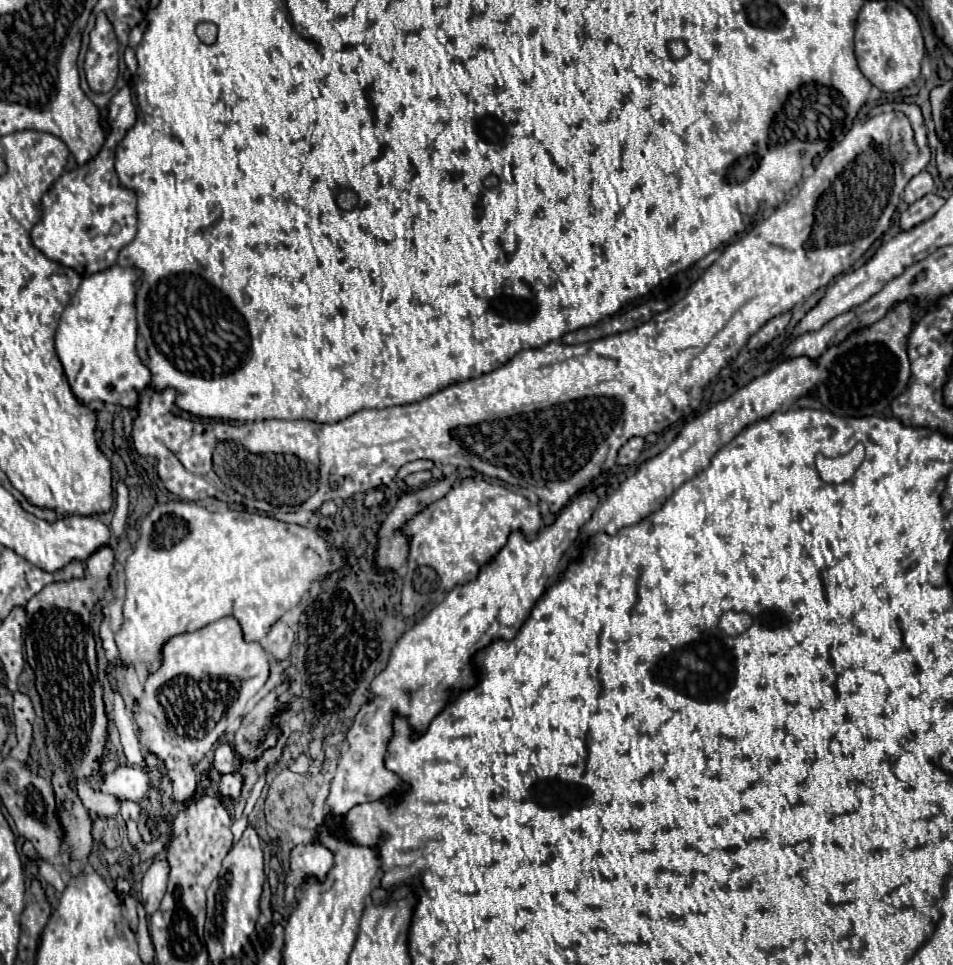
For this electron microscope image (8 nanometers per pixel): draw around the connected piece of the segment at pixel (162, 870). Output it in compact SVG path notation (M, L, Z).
M166 858L154 860L152 866L144 872L142 882L140 882L140 896L142 896L140 902L148 914L158 910L158 906L164 898L164 892L166 892L168 874L170 874L170 866L168 866Z

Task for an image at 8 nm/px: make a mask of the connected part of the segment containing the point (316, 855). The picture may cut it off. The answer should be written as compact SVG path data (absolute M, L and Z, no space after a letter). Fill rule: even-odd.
M312 838L304 846L296 846L290 854L290 874L286 878L286 902L296 902L298 886L308 878L324 878L332 866L332 854Z

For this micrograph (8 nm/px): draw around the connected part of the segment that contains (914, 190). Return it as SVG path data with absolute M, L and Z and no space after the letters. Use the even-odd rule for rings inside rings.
M922 170L920 174L916 174L916 176L906 184L906 188L904 188L904 202L912 204L912 202L920 200L922 196L930 194L932 190L934 190L932 176L930 176L926 170Z

